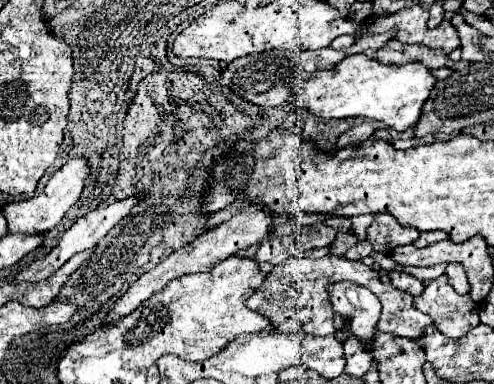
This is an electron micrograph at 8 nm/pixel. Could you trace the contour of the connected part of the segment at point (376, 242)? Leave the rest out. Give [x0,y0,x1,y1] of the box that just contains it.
[366,214,420,254]

